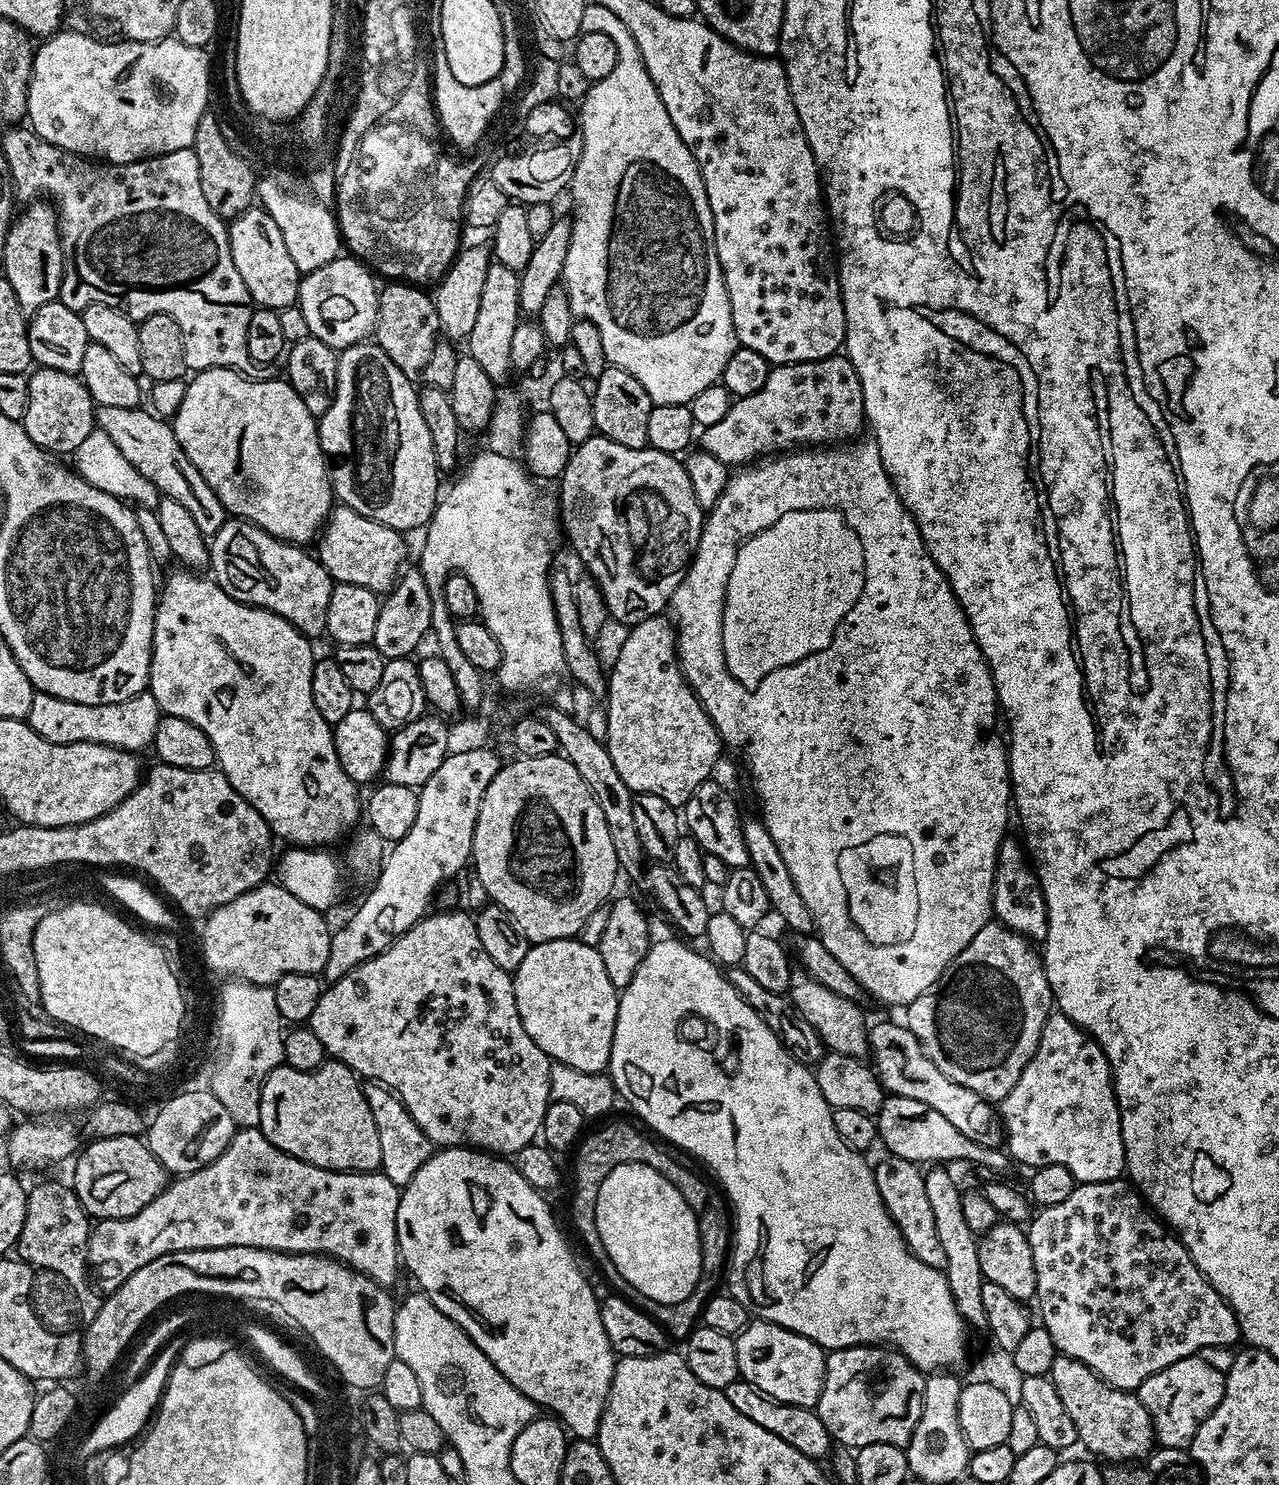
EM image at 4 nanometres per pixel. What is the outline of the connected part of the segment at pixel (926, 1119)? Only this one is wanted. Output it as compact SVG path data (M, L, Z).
M888 1094L879 1112L875 1113L875 1118L879 1143L884 1143L900 1160L909 1160L912 1164L923 1166L948 1166L951 1160L969 1160L992 1172L1004 1172L1010 1165L1010 1157L1003 1147L982 1146L966 1138L962 1130L956 1129L943 1114L938 1114L938 1110L926 1106L926 1102Z

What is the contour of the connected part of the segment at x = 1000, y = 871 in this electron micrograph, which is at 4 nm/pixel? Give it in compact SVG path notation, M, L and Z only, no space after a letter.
M1005 838L1000 843L996 859L996 877L992 891L992 911L995 919L1019 936L1033 942L1043 942L1048 933L1046 898L1042 894L1036 869L1030 863L1029 853L1019 839Z

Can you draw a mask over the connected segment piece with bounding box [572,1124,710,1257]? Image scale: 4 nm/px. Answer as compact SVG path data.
M604 1124L597 1132L591 1132L589 1131L579 1141L578 1147L575 1149L575 1152L577 1151L576 1165L572 1168L572 1224L576 1227L581 1242L588 1247L592 1255L599 1257L602 1252L598 1222L594 1218L594 1206L598 1202L598 1186L602 1186L602 1178L606 1178L606 1174L610 1174L610 1170L614 1170L614 1166L648 1164L654 1170L658 1170L658 1174L670 1178L670 1182L674 1182L674 1186L678 1186L682 1198L686 1198L688 1205L697 1214L706 1206L710 1195L707 1182L694 1169L687 1168L678 1157L671 1156L667 1152L669 1149L663 1143L653 1139L647 1131L639 1132L632 1124Z

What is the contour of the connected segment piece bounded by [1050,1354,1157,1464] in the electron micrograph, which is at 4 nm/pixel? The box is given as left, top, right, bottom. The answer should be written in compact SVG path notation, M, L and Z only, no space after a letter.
M1063 1354L1057 1355L1050 1379L1058 1390L1058 1398L1062 1398L1062 1406L1066 1406L1066 1414L1074 1418L1079 1443L1085 1444L1093 1457L1101 1456L1104 1462L1113 1464L1128 1464L1143 1461L1153 1451L1157 1443L1156 1431L1146 1406L1142 1406L1135 1391L1111 1388L1097 1372Z

